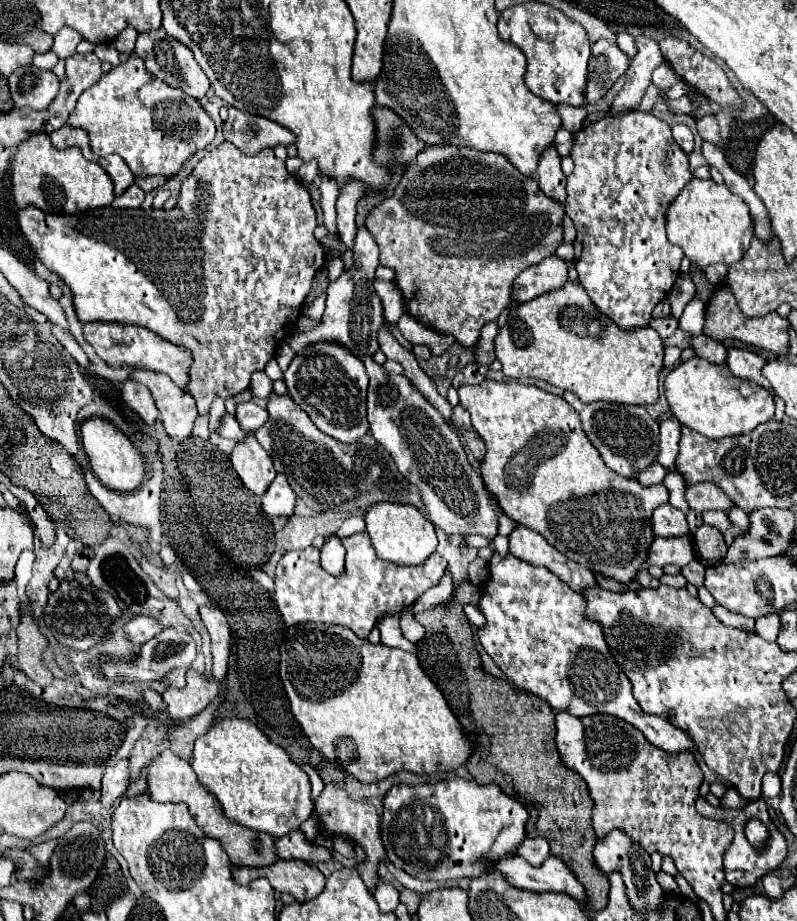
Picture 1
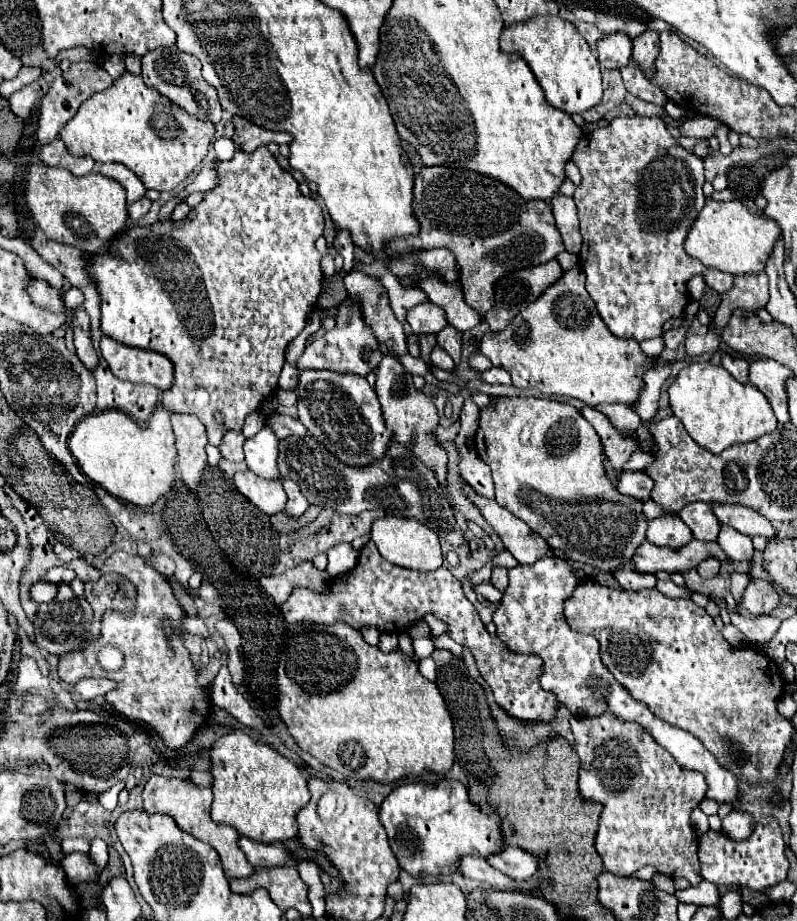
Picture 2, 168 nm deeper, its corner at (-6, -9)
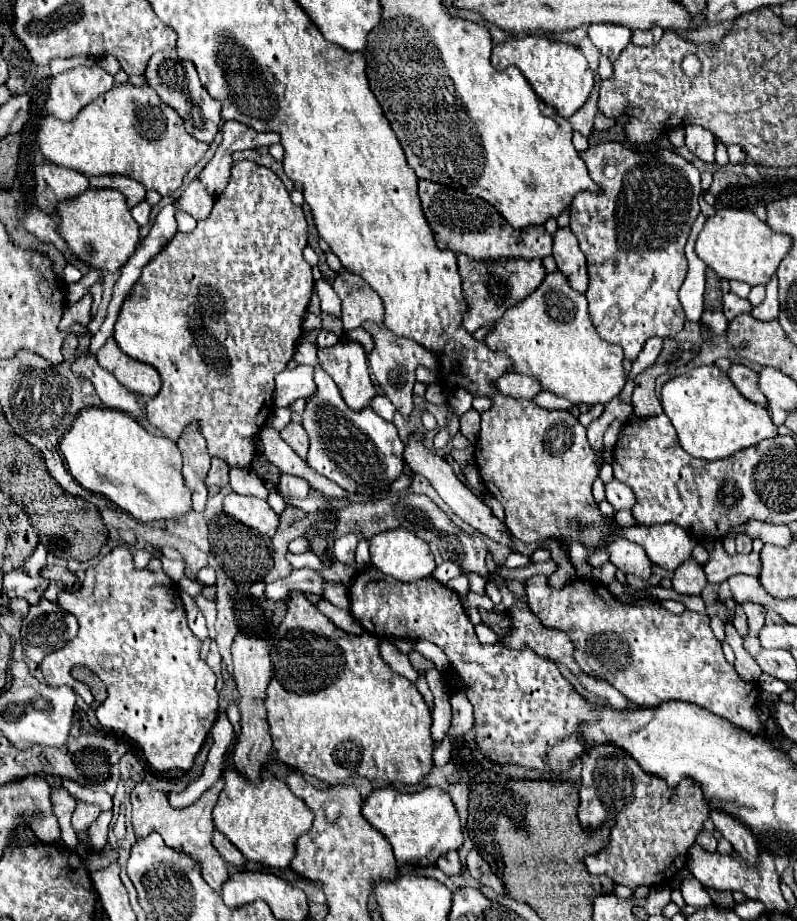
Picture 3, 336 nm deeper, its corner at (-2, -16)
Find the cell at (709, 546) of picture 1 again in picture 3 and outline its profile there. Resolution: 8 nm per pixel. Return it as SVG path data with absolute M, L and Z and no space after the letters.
M688 558L684 560L672 576L672 588L680 594L700 594L702 588L706 586L706 576L702 566L694 560Z

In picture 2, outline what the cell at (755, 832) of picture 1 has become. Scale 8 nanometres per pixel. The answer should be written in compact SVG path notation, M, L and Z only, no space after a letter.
M734 809L732 813L728 813L722 819L722 829L728 837L742 841L746 837L750 837L750 833L754 831L754 821L752 821L752 813L746 813L742 809Z

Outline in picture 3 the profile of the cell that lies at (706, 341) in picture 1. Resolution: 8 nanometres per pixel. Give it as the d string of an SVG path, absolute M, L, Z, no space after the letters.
M734 364L728 370L728 376L730 376L730 380L734 382L734 386L740 390L740 394L744 398L768 408L766 406L766 396L758 388L758 372L754 372L752 368L748 368L744 364Z

